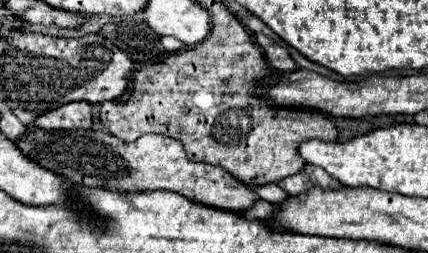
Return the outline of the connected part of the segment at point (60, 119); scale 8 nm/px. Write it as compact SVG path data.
M82 100L58 106L38 116L36 126L44 130L76 130L76 128L88 130L92 128L92 104Z

